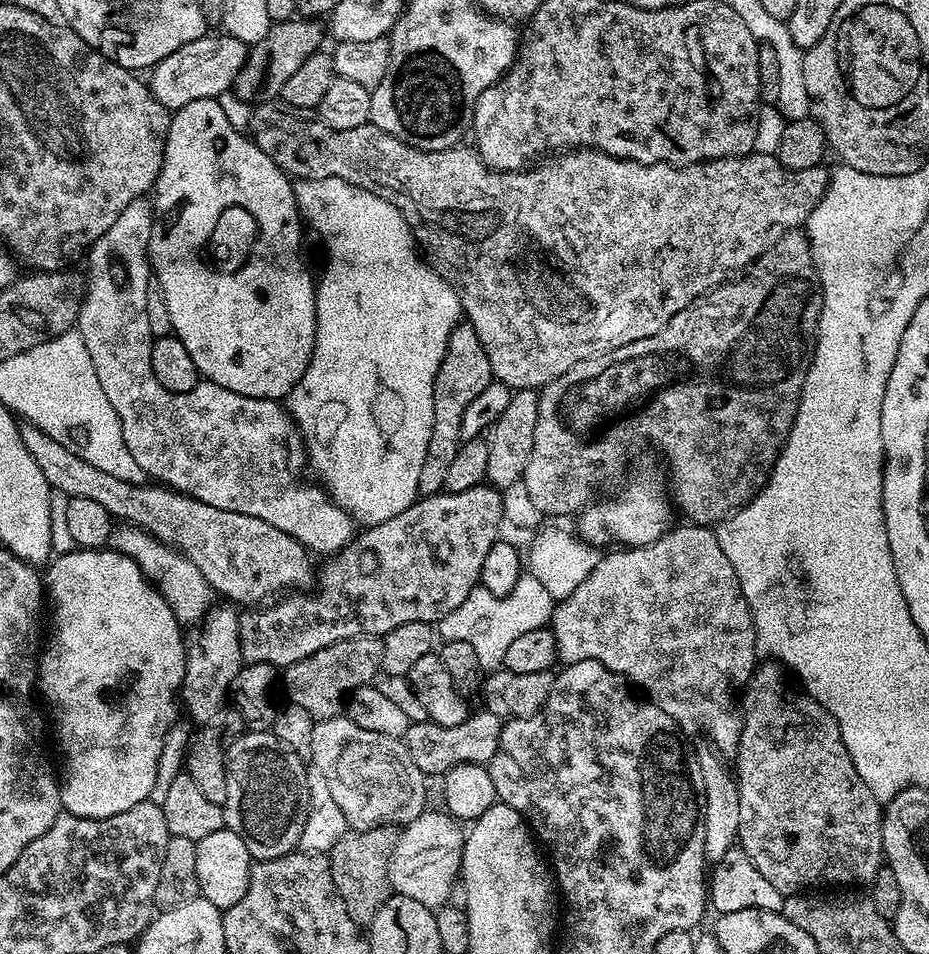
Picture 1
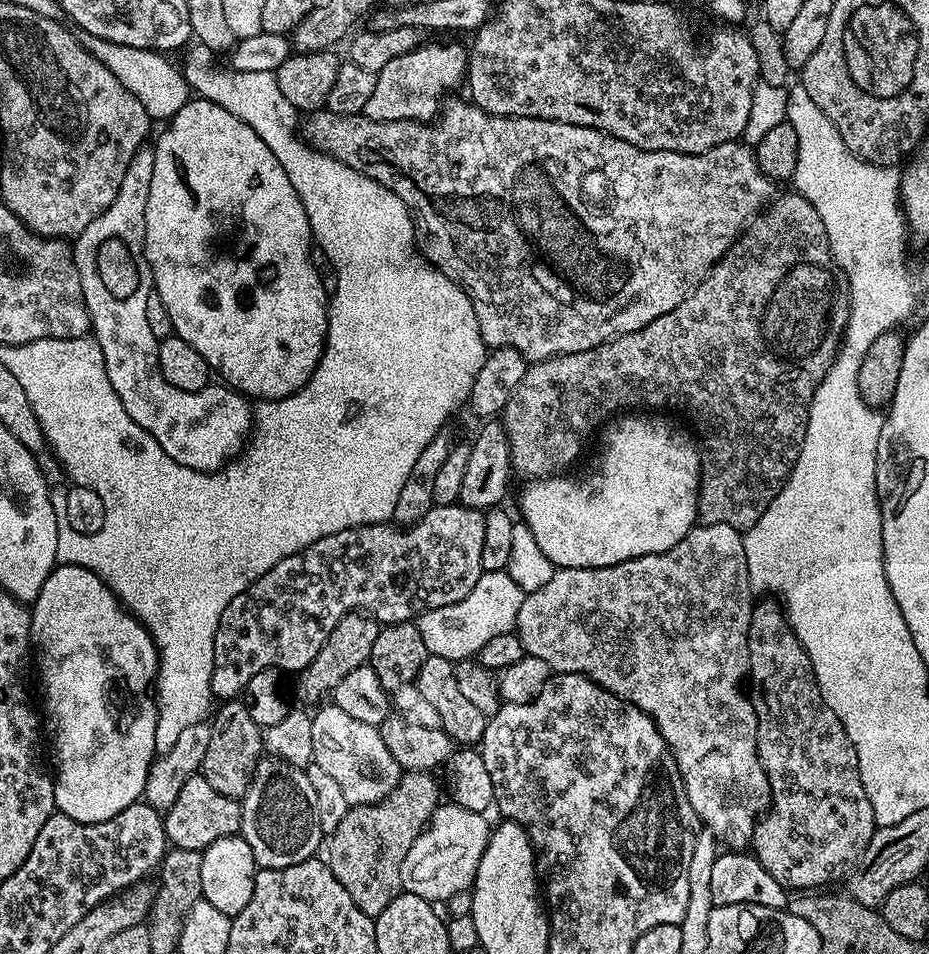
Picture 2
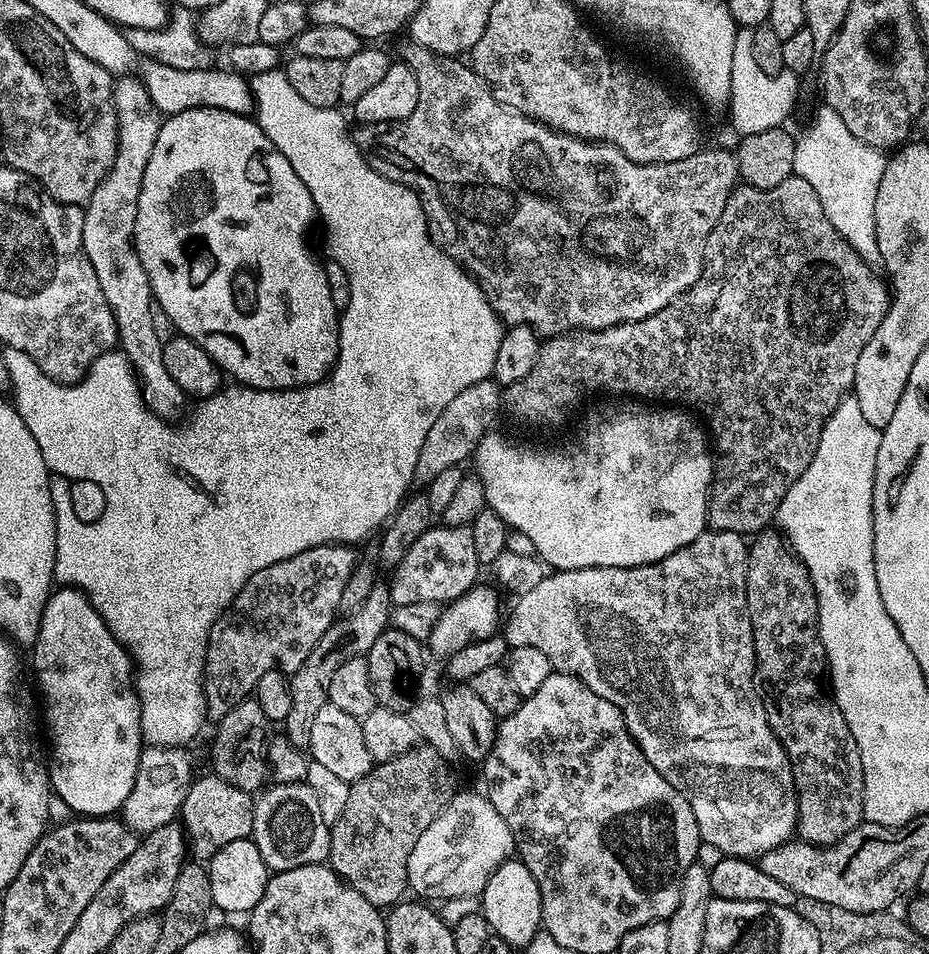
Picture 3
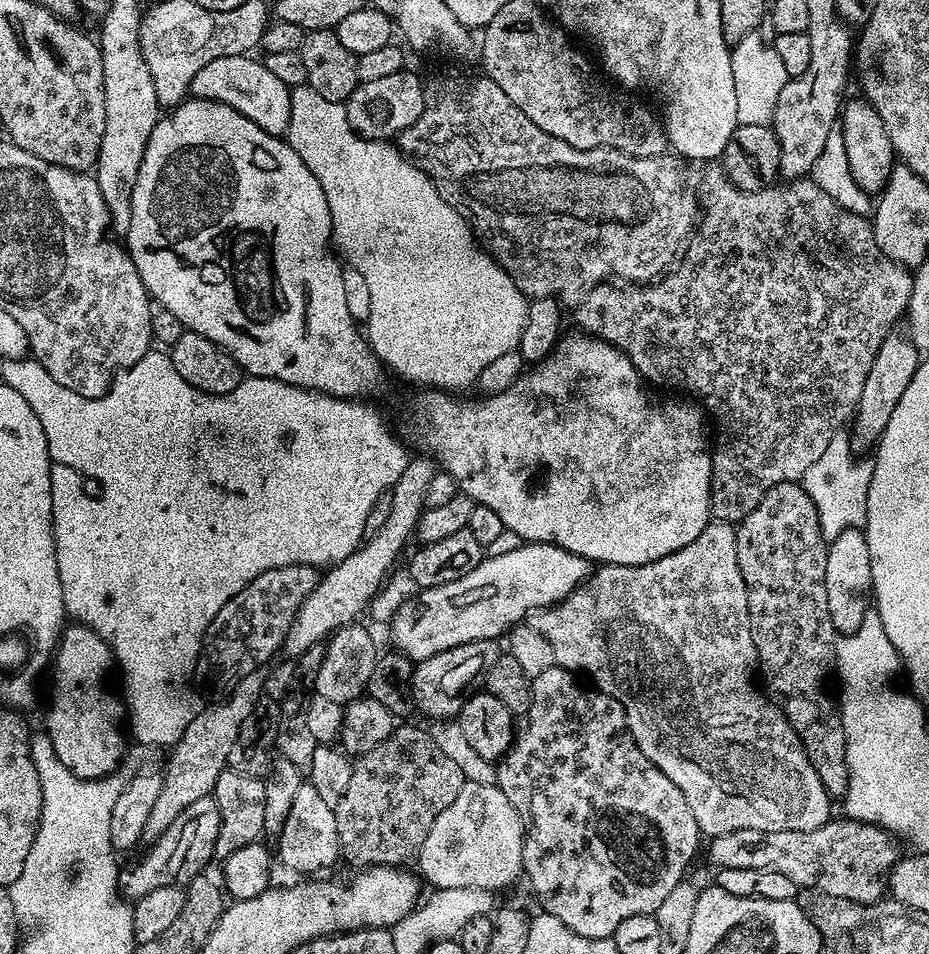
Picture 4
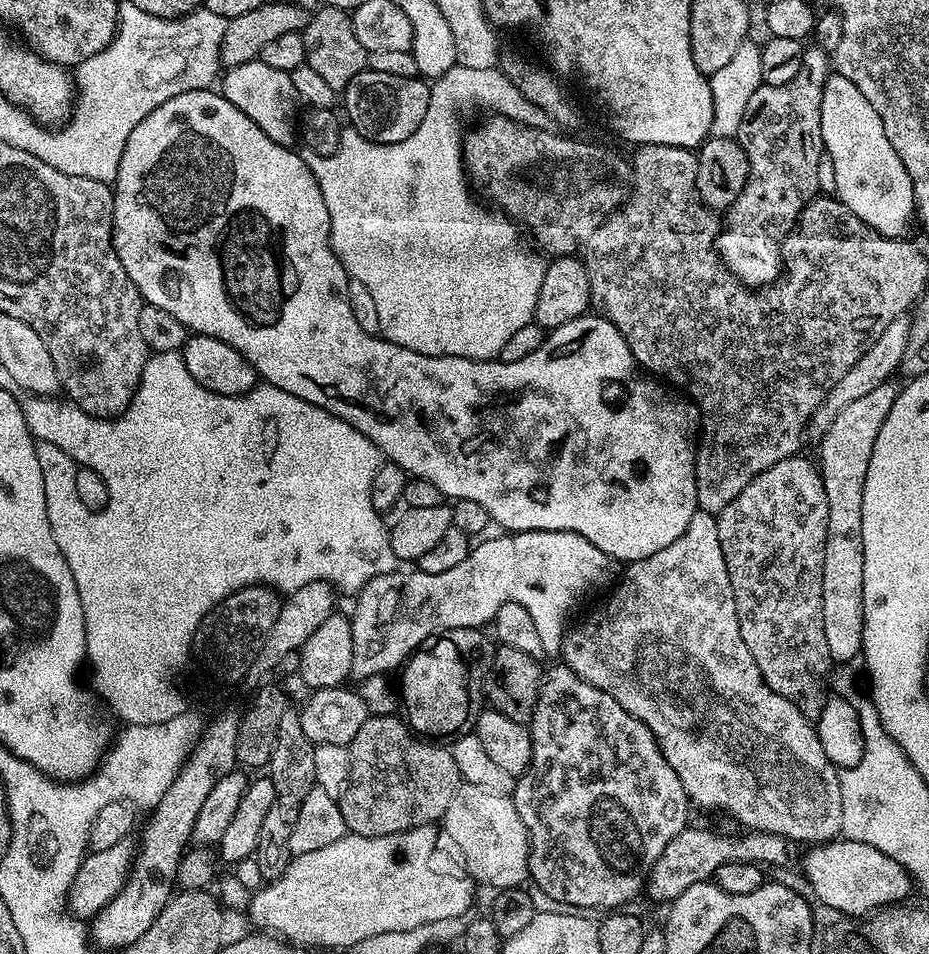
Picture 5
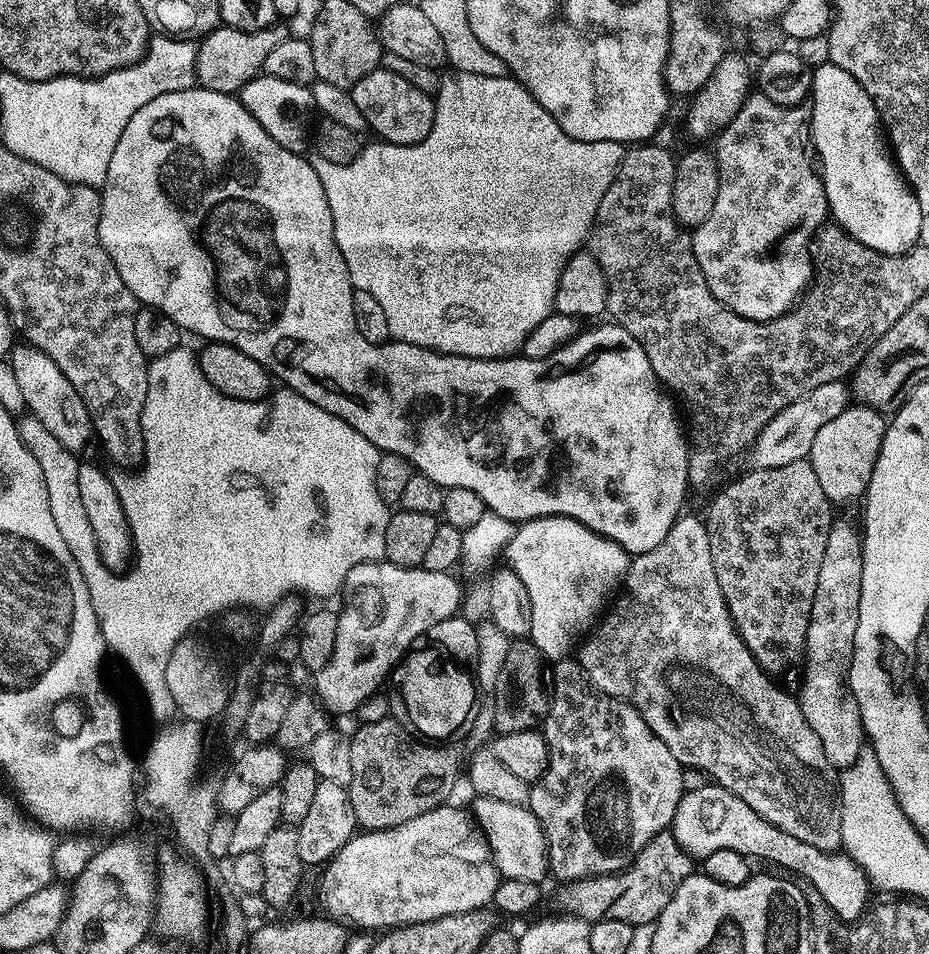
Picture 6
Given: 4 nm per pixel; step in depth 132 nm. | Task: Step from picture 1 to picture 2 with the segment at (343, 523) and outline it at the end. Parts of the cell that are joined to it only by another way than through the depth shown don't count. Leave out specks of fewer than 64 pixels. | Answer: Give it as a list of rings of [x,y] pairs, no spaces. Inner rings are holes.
[[[136,320],[136,324],[110,324],[102,330],[104,338],[96,340],[102,350],[106,378],[110,378],[110,386],[114,386],[114,394],[122,398],[126,414],[130,414],[130,418],[134,418],[134,422],[138,422],[142,430],[152,435],[154,442],[158,442],[158,446],[162,446],[162,450],[166,450],[166,454],[174,458],[174,462],[199,472],[214,472],[223,468],[225,464],[237,459],[243,453],[254,427],[254,412],[249,401],[241,393],[227,386],[219,386],[220,388],[212,386],[202,392],[187,392],[178,390],[178,386],[170,386],[170,382],[162,378],[158,362],[160,341],[154,338],[150,326],[144,326],[144,323],[146,320],[142,322]],[[112,328],[118,330],[120,342],[106,342],[106,338],[110,338]]]

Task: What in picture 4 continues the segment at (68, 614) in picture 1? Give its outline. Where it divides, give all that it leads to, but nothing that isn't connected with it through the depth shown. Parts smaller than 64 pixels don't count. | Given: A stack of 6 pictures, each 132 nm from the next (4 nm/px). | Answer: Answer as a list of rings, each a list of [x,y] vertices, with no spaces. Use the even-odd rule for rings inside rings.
[[[83,626],[65,627],[58,640],[54,653],[54,668],[56,664],[56,701],[52,704],[52,713],[48,716],[46,733],[53,742],[56,752],[62,762],[82,779],[97,780],[101,776],[117,771],[122,757],[126,752],[124,736],[120,733],[120,719],[125,719],[126,712],[120,704],[107,692],[100,688],[104,675],[114,664],[111,648],[100,637],[95,636],[90,629]]]

